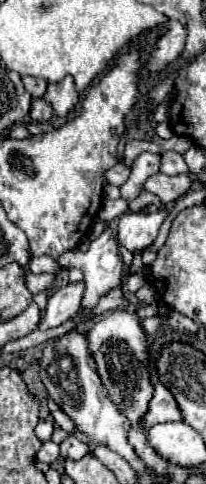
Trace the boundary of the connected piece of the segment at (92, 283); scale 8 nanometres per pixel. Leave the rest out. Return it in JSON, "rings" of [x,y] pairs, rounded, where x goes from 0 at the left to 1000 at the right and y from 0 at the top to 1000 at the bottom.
{"rings":[[[505,473],[505,481],[437,502],[427,519],[379,519],[379,514],[350,514],[350,519],[320,519],[282,543],[301,552],[379,552],[398,556],[408,564],[408,610],[398,610],[398,630],[388,630],[388,647],[437,647],[485,614],[505,614],[515,605],[534,605],[544,597],[583,593],[592,589],[592,564],[602,564],[602,543],[592,543],[592,531],[573,523],[573,502],[563,502],[563,486],[544,473]]]}

